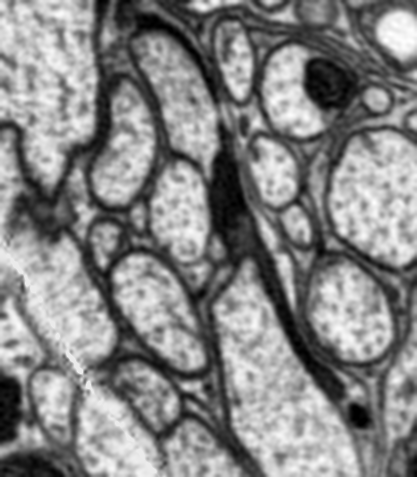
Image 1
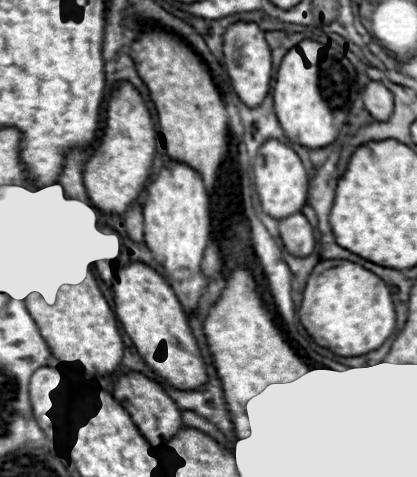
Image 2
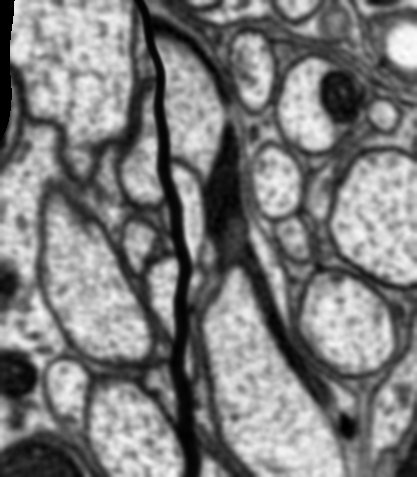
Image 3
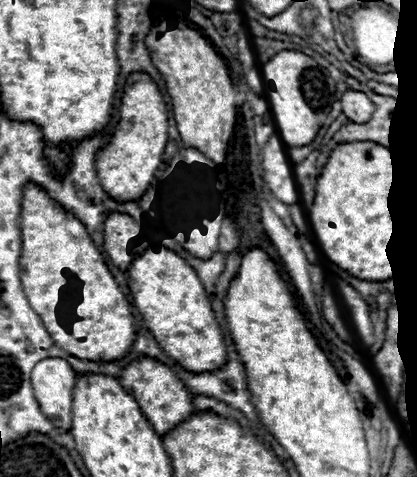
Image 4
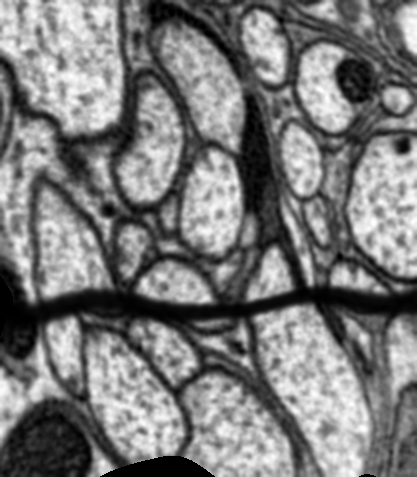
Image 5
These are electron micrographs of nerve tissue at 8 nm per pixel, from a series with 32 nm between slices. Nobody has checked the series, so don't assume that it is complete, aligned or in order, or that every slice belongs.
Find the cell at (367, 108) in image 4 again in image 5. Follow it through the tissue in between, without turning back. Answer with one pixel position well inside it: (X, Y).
(396, 98)

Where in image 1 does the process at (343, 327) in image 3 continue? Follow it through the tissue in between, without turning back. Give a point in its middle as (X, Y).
(347, 311)

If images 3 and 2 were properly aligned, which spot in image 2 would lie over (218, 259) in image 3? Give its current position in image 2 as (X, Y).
(220, 261)

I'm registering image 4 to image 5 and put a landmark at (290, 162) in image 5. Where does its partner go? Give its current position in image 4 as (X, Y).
(275, 169)

